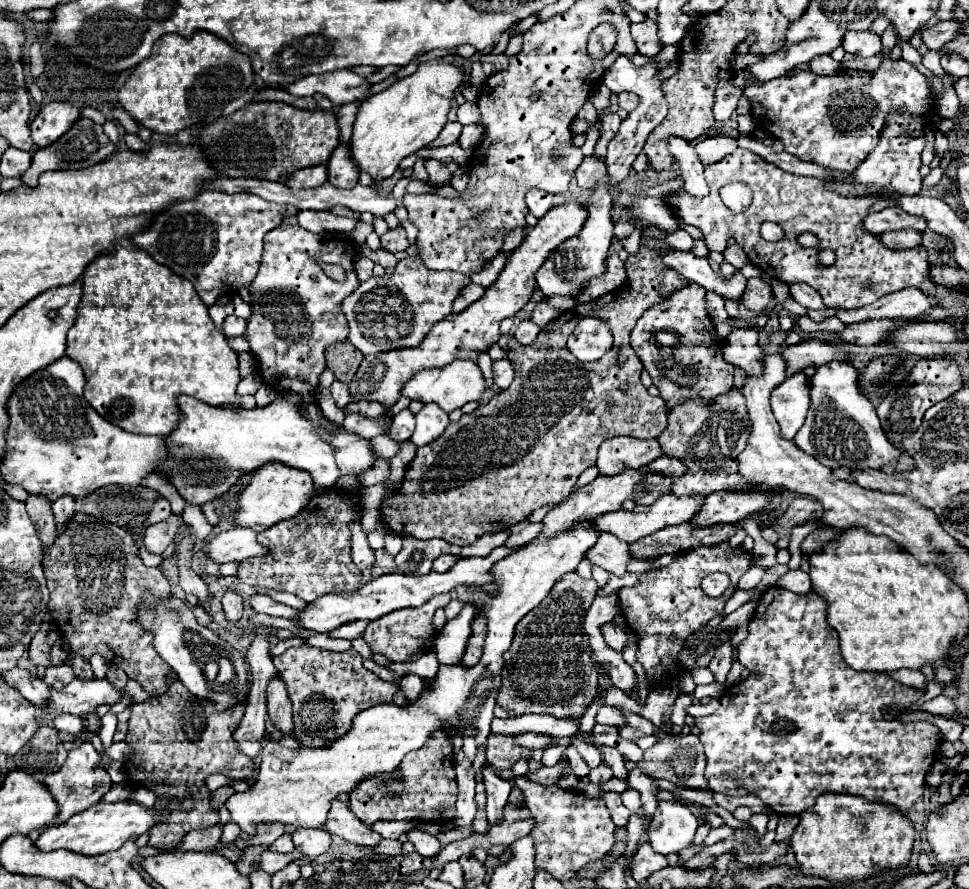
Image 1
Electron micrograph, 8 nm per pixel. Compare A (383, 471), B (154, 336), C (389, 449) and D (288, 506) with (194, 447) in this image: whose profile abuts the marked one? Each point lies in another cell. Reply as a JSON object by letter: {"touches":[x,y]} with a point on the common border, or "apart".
{"A":{"touches":[370,469]},"B":{"touches":[197,399]},"C":{"touches":[374,449]},"D":{"touches":[291,467]}}

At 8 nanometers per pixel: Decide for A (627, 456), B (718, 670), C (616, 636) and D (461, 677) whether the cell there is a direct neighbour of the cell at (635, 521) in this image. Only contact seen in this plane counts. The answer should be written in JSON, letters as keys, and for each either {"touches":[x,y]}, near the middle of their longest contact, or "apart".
{"A":"apart","B":"apart","C":"apart","D":{"touches":[602,515]}}

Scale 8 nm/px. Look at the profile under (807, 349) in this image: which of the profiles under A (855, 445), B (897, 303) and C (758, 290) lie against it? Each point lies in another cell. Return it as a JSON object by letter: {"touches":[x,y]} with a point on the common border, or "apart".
{"A":{"touches":[830,363]},"B":"apart","C":"apart"}

